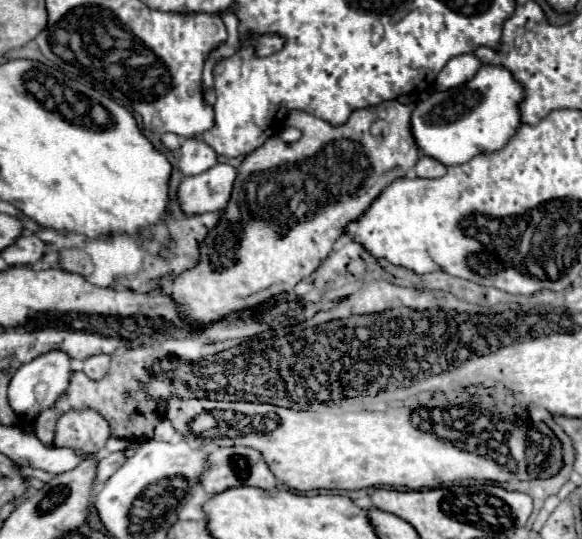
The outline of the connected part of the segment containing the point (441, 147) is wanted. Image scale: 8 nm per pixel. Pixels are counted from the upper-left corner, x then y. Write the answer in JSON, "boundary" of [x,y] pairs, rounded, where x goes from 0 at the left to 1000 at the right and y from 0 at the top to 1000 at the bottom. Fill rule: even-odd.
{"boundary":[[[826,122],[802,156],[768,171],[747,171],[713,197],[706,208],[706,245],[720,282],[765,308],[782,308],[806,301],[820,286],[861,278],[895,230],[895,182],[899,163],[871,126]]]}

